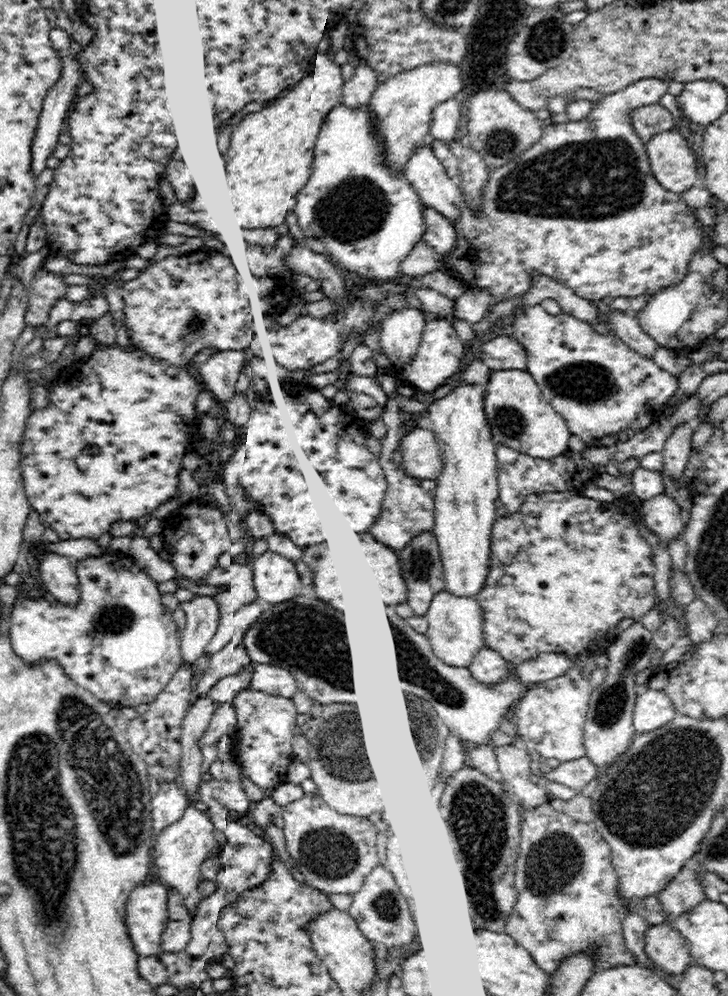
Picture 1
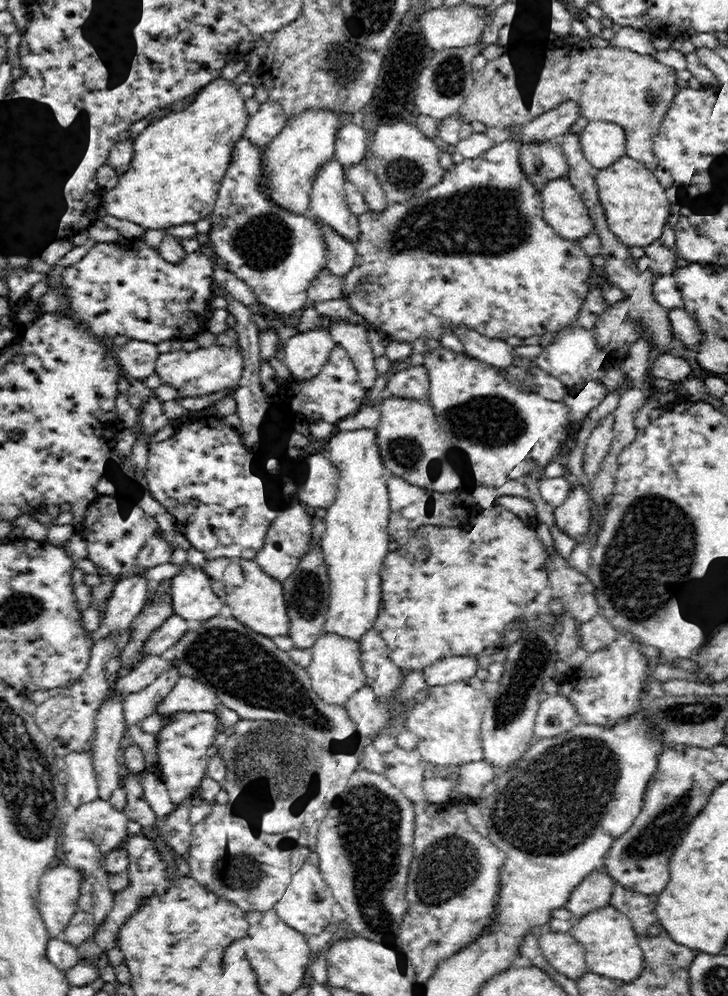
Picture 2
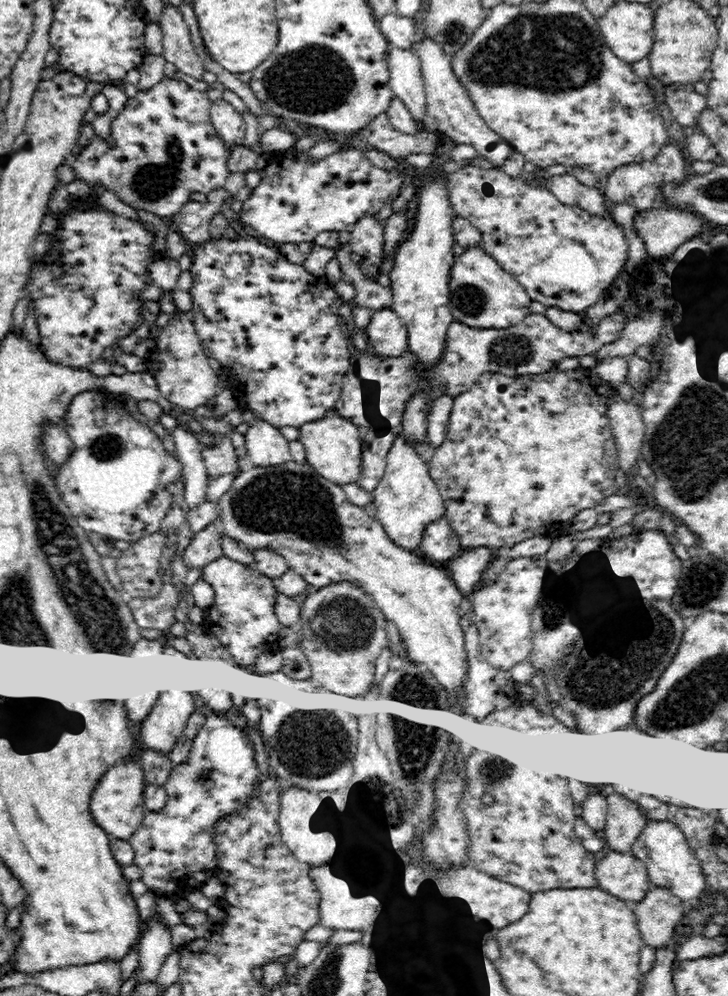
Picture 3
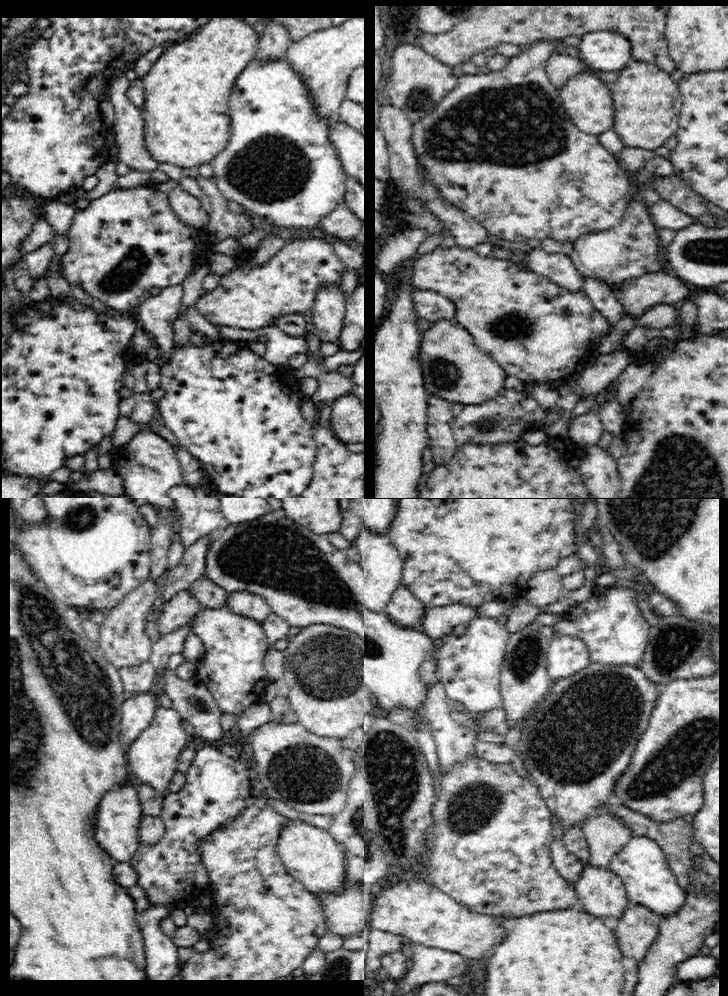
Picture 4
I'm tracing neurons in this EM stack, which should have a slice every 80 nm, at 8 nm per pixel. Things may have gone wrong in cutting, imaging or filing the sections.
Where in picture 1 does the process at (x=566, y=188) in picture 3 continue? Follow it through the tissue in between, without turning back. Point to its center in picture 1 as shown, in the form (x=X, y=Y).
(x=626, y=325)

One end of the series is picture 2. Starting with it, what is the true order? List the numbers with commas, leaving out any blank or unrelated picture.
2, 1, 4, 3

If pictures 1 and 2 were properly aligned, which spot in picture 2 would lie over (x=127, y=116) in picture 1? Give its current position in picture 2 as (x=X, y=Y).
(x=71, y=99)

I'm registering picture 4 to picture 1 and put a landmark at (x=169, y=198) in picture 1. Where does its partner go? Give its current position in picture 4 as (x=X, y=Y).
(x=115, y=133)

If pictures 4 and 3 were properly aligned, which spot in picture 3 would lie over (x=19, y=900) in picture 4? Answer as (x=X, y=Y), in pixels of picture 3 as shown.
(x=22, y=870)

